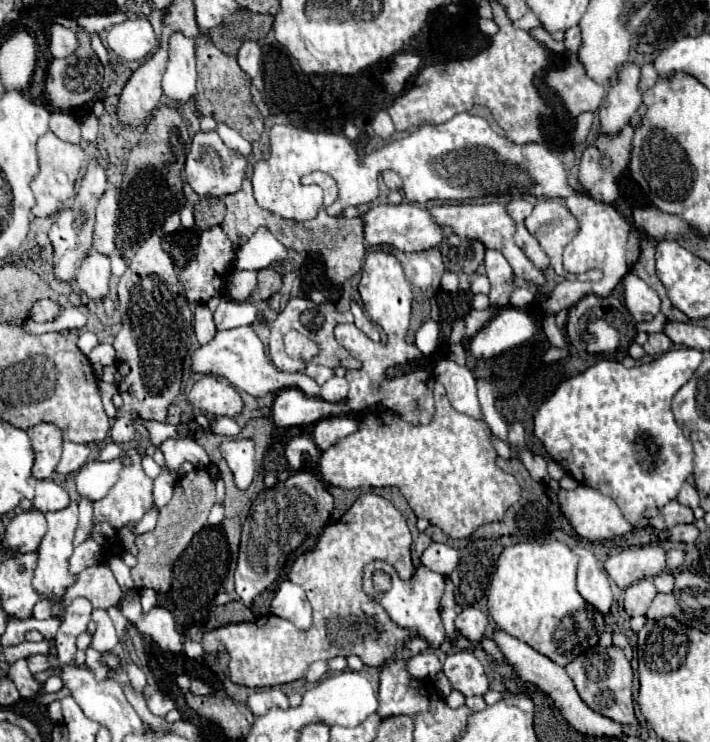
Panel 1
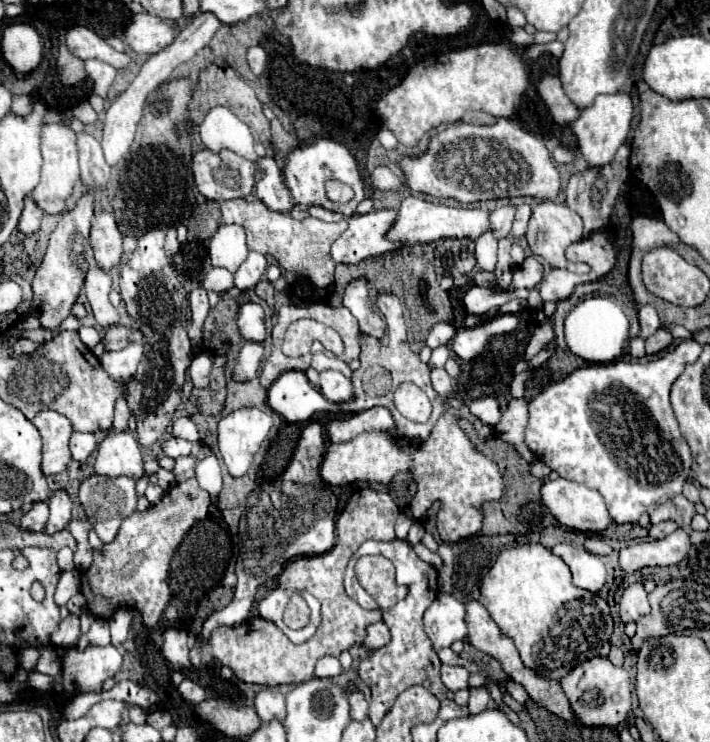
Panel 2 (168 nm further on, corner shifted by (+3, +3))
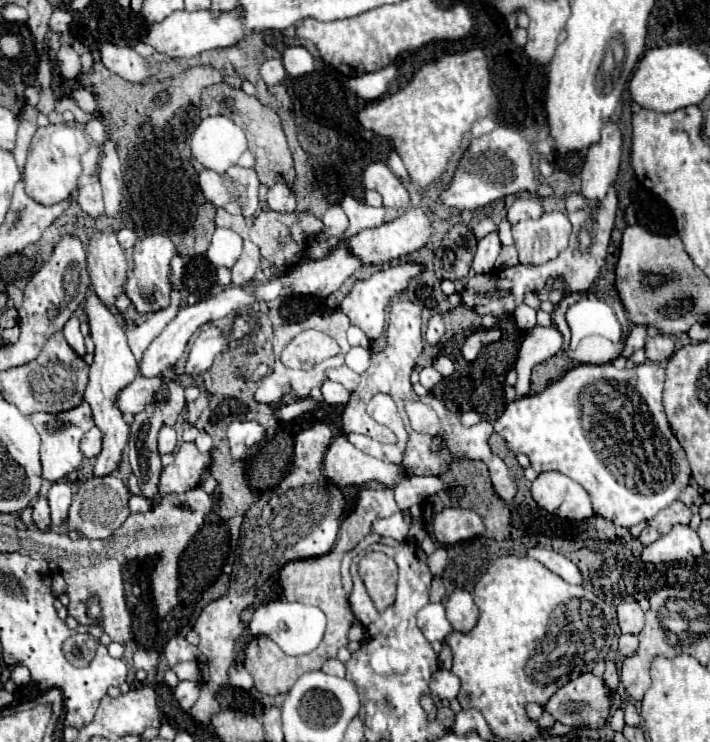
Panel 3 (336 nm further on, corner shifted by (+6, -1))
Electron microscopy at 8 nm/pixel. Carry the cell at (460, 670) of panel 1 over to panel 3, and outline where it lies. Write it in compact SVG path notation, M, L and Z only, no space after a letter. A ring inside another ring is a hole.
M438 669L434 675L432 675L432 681L430 681L430 689L434 695L438 695L440 699L448 699L452 701L458 691L460 691L460 679L448 671L448 669Z

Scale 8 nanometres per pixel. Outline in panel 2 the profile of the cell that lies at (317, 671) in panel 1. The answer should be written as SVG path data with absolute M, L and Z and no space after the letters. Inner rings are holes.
M321 657L317 661L317 667L315 667L317 677L337 677L341 673L345 673L345 669L341 667L337 657Z

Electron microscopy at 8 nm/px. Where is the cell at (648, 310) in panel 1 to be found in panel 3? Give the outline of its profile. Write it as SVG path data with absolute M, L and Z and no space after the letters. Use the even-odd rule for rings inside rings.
M636 325L634 329L632 329L632 333L626 337L626 347L624 347L624 351L622 351L622 355L624 357L630 357L636 349L642 349L644 347L644 343L646 343L646 335L648 335L648 325Z

